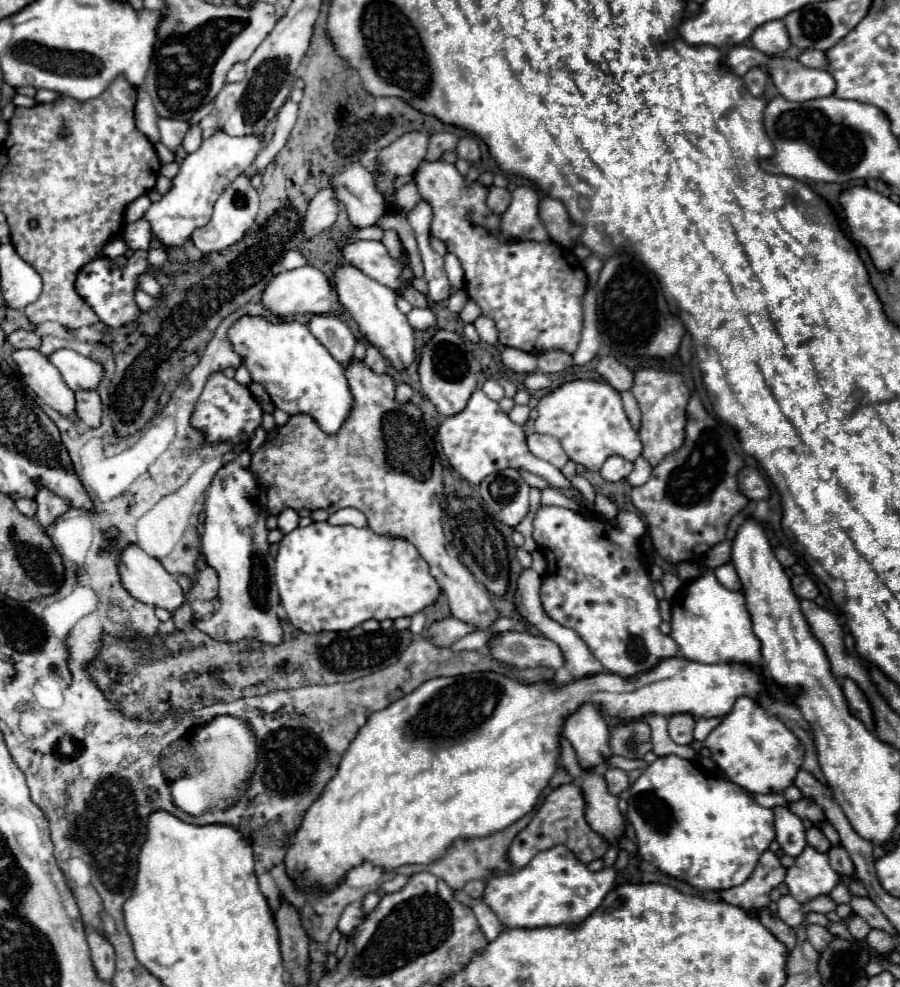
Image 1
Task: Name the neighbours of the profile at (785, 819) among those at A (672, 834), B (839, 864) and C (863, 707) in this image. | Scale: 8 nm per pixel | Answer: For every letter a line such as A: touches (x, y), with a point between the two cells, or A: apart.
A: touches (773, 824)
B: apart
C: apart

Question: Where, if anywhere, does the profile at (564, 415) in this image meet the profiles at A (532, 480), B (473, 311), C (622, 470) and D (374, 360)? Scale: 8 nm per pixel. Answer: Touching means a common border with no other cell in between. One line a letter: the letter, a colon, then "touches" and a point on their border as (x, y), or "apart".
A: apart
B: apart
C: touches (616, 455)
D: apart

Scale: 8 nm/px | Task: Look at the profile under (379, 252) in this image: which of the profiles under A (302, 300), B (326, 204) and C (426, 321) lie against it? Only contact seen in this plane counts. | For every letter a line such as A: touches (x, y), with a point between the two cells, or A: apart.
A: apart
B: apart
C: touches (421, 307)

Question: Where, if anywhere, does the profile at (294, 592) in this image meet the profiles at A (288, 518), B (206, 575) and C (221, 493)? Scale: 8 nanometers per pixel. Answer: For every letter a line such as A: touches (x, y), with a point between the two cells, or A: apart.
A: touches (291, 531)
B: apart
C: touches (276, 583)

